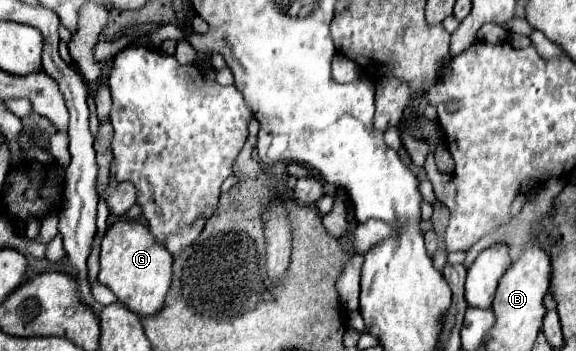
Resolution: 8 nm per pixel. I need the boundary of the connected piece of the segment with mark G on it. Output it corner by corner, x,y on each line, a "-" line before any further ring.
119,219
109,227
101,243
99,281
107,285
133,313
149,317
163,307
171,285
171,263
171,253
165,249
165,245
155,243
151,231
143,223
137,219

